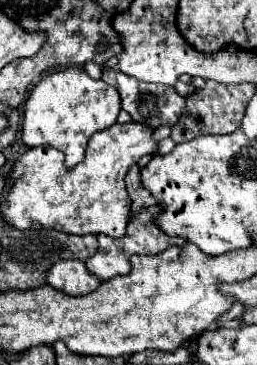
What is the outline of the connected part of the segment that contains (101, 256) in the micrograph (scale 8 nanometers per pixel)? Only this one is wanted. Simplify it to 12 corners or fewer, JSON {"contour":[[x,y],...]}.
{"contour":[[140,215],[126,237],[100,235],[86,267],[102,281],[130,271],[140,255]]}

